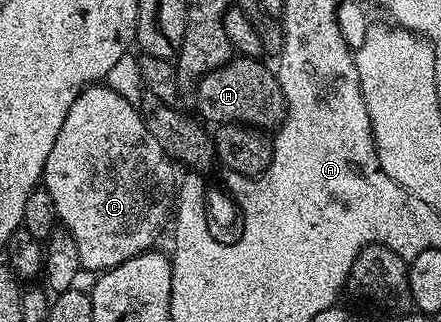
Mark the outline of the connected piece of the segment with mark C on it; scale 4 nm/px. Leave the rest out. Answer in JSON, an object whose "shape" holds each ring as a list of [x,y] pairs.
{"shape":[[[99,82],[85,88],[80,94],[80,98],[76,98],[76,102],[72,102],[72,110],[68,110],[68,118],[64,118],[64,126],[60,126],[60,134],[56,134],[56,142],[52,145],[52,154],[48,154],[48,162],[44,162],[40,184],[48,194],[52,194],[52,202],[61,227],[70,232],[72,238],[76,238],[76,250],[80,250],[80,262],[87,273],[89,271],[94,272],[93,274],[104,273],[109,268],[115,268],[124,262],[128,262],[128,258],[141,256],[153,249],[150,247],[153,246],[154,239],[161,234],[162,227],[165,224],[167,227],[168,217],[172,212],[172,201],[176,196],[176,175],[174,176],[173,167],[175,165],[171,158],[166,155],[159,142],[149,132],[141,111],[133,101],[126,100],[111,88],[107,88],[105,83]]]}

